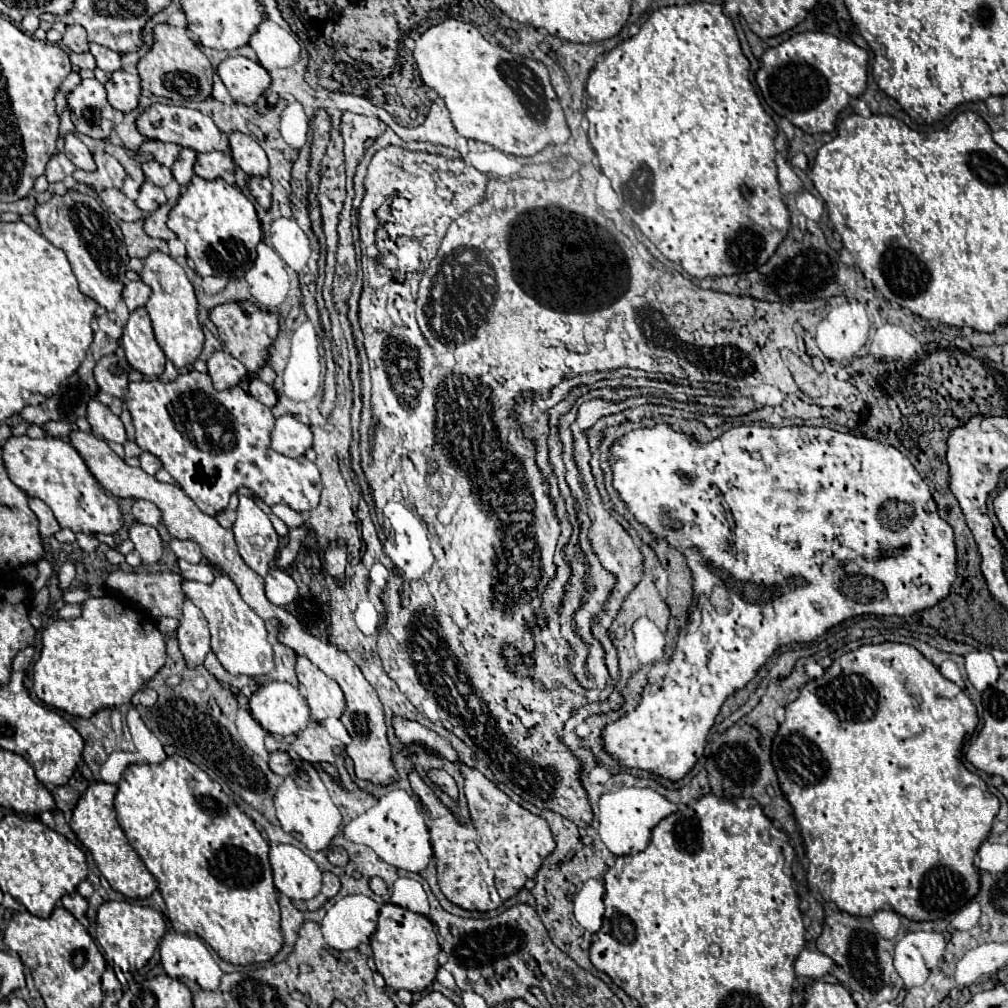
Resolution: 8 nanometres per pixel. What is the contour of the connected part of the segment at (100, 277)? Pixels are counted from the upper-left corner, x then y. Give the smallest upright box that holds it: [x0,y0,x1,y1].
[35,191,127,313]

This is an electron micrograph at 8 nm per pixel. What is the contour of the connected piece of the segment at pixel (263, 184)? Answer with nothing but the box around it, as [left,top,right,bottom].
[247,177,271,209]

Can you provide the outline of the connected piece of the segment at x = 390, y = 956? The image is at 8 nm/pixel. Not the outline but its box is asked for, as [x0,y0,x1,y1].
[371,903,441,993]

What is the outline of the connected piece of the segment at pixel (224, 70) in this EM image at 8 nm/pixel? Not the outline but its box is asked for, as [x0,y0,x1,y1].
[217,55,271,105]

